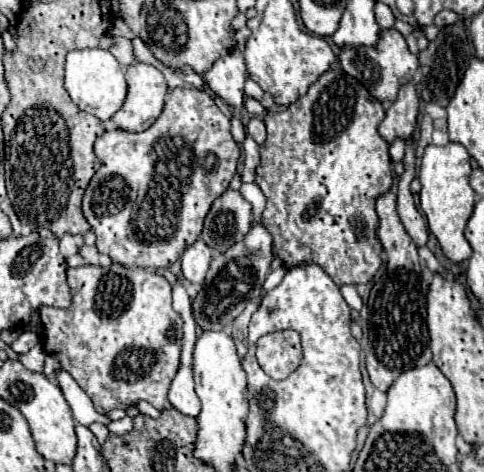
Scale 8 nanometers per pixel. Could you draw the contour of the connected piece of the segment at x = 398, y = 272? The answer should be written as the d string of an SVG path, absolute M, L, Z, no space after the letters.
M393 192L382 194L376 200L376 212L380 218L378 236L388 254L386 274L374 282L368 310L370 310L370 328L368 328L368 352L366 352L366 370L368 376L380 392L386 392L392 382L400 376L402 366L424 366L432 360L428 346L428 326L426 326L426 292L428 288L422 282L420 262L412 238L406 234L400 216L396 212L397 195Z

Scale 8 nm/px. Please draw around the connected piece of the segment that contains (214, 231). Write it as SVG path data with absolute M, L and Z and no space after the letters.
M226 190L214 200L202 230L202 240L214 252L226 252L252 228L252 206L236 190Z

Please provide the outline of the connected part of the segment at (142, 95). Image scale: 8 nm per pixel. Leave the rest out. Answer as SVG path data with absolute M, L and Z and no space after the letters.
M136 62L126 68L126 82L128 96L110 120L124 132L144 132L164 108L166 80L154 66Z

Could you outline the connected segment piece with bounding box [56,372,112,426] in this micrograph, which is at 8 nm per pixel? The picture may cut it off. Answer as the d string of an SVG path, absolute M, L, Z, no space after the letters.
M58 372L58 374L56 374L56 382L58 382L58 386L62 388L64 398L66 398L66 402L68 402L68 406L70 406L74 418L76 418L80 424L90 426L92 422L102 422L102 424L110 424L110 422L112 422L108 416L98 414L98 412L94 410L92 400L84 394L84 390L76 384L76 380L74 380L70 374Z

